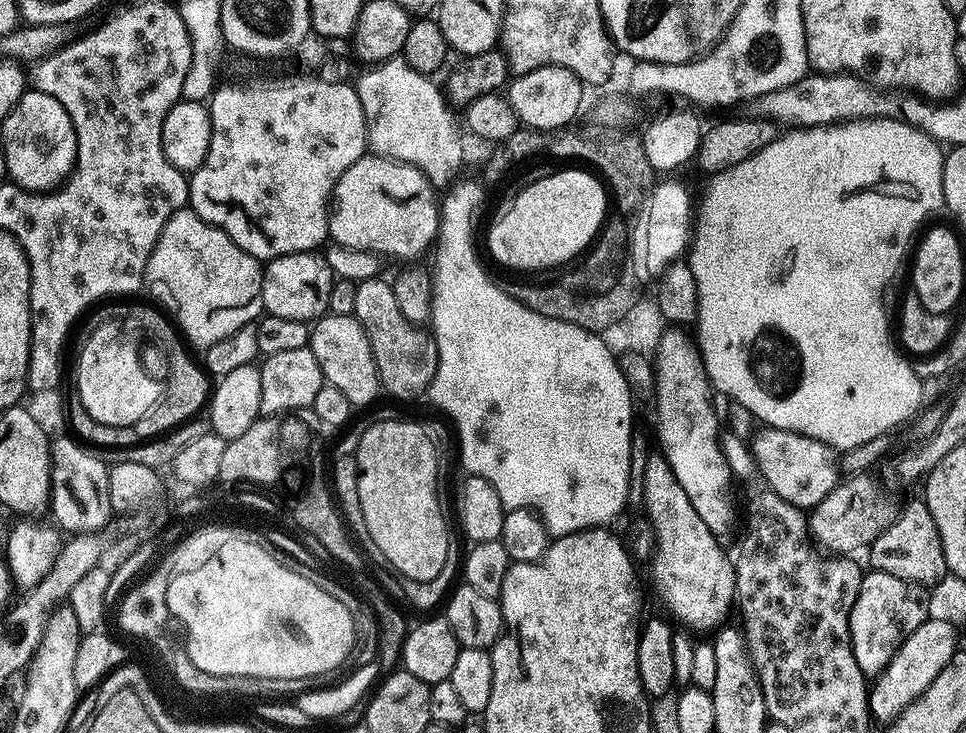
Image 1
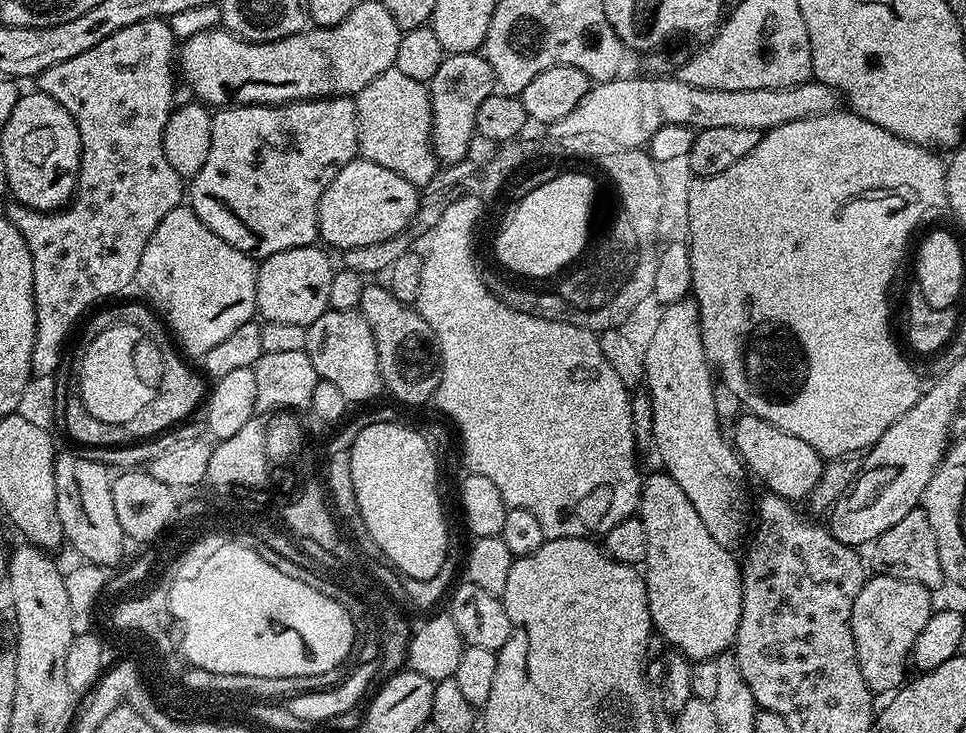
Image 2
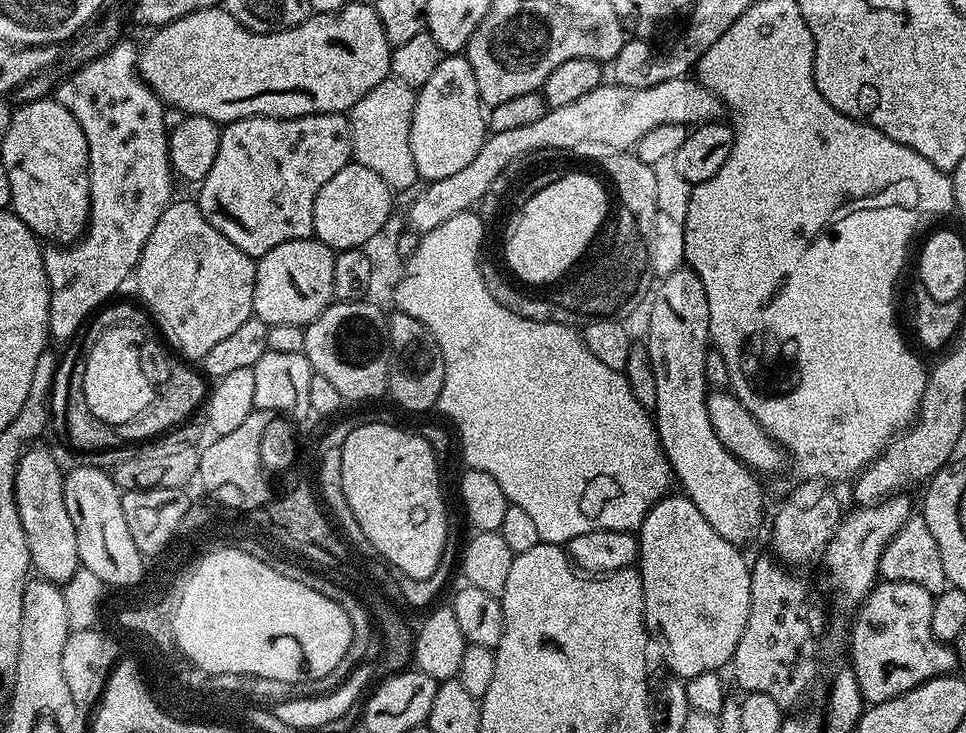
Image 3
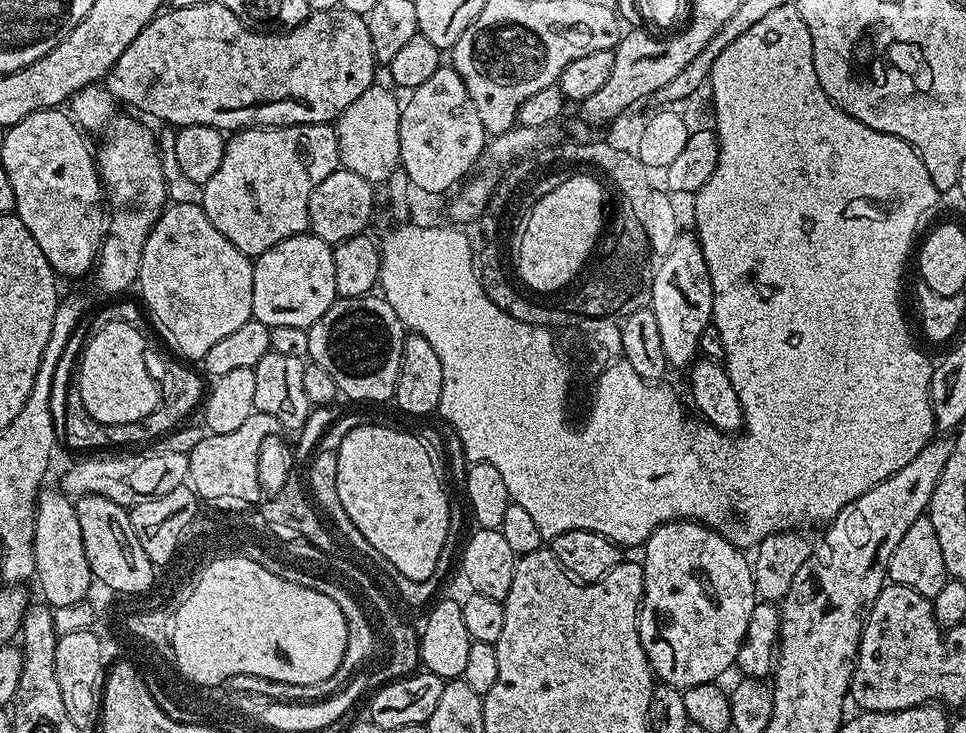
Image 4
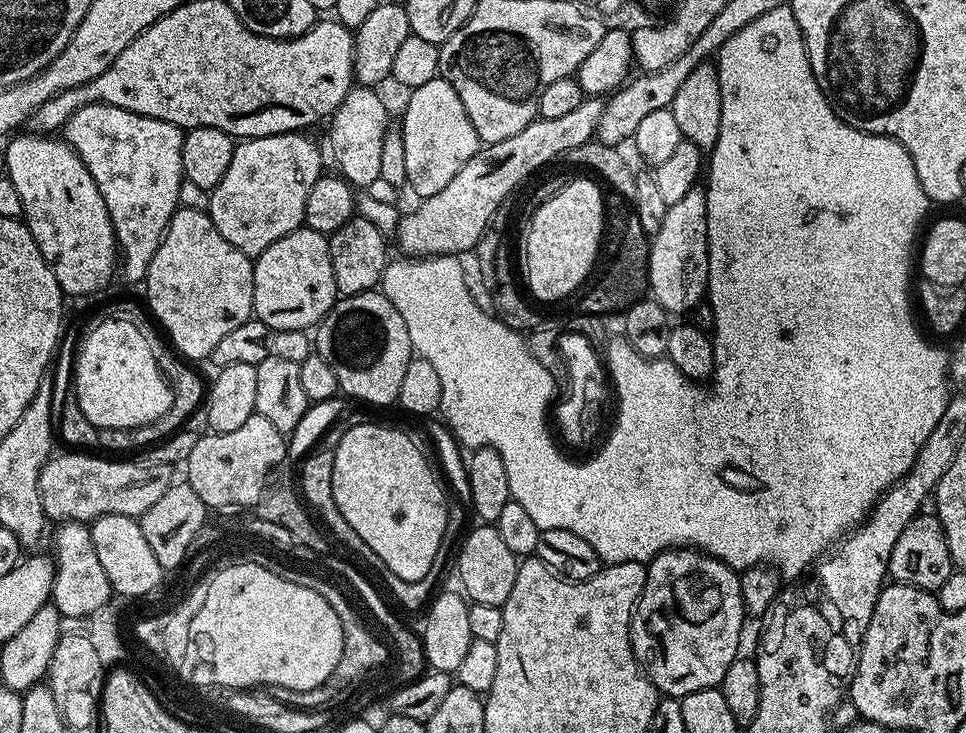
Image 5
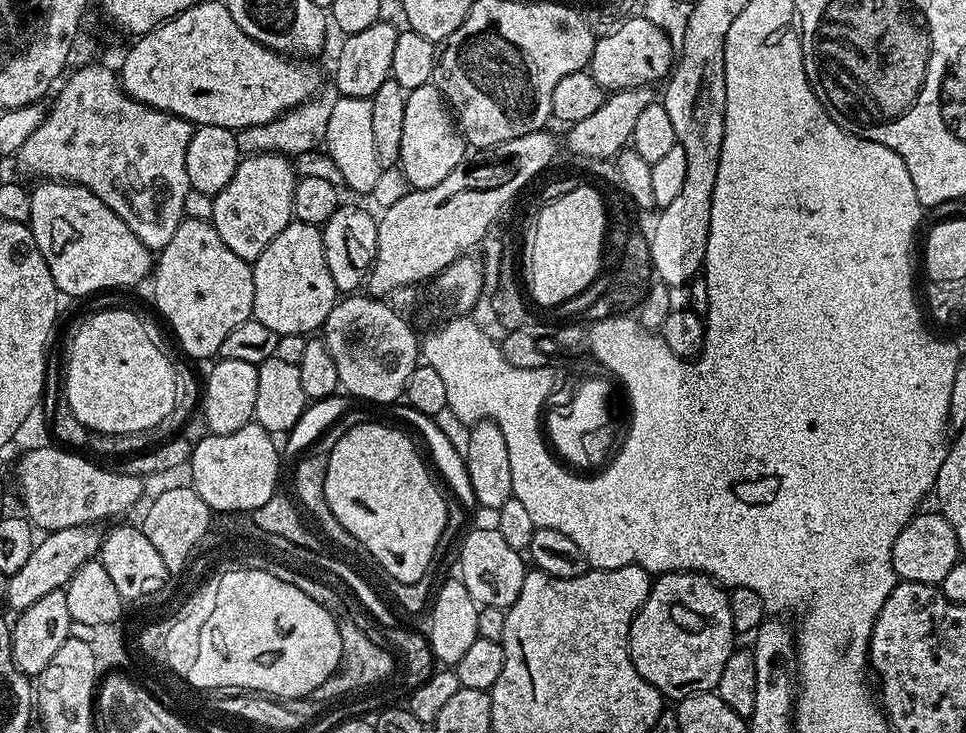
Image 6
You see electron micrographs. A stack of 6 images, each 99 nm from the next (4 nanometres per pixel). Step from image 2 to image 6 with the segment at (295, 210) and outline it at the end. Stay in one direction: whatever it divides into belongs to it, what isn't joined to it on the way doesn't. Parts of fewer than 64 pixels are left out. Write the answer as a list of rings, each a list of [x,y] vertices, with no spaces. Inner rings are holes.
[[[275,152],[248,154],[243,157],[234,170],[234,178],[220,191],[217,196],[211,197],[212,216],[210,223],[214,230],[218,230],[218,238],[238,254],[238,258],[255,262],[286,230],[294,217],[294,190],[298,179],[298,172],[292,169],[293,161],[286,155],[277,155]]]

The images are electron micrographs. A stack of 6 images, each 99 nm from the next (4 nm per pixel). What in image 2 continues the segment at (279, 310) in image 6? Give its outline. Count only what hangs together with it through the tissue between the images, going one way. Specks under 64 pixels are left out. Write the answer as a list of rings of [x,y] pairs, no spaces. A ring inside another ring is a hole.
[[[309,246],[263,257],[256,269],[257,313],[270,322],[294,322],[294,326],[307,326],[329,311],[334,264],[328,261],[327,254],[323,247]]]

